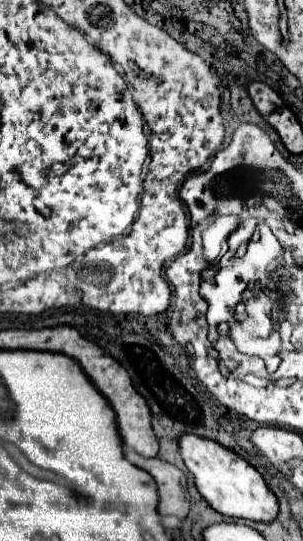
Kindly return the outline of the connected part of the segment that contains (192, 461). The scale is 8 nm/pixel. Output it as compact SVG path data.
M182 434L178 438L178 448L182 460L190 474L194 476L194 484L200 496L220 514L232 518L248 518L256 522L270 522L278 514L278 502L274 492L268 490L264 484L262 474L252 468L246 460L242 460L232 450L224 448L210 438L202 438L196 434Z

